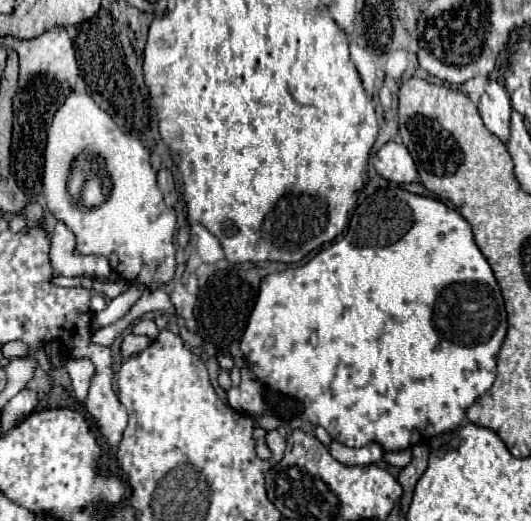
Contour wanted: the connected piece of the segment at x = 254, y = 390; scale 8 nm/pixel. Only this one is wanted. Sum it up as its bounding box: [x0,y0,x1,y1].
[227,367,265,415]

